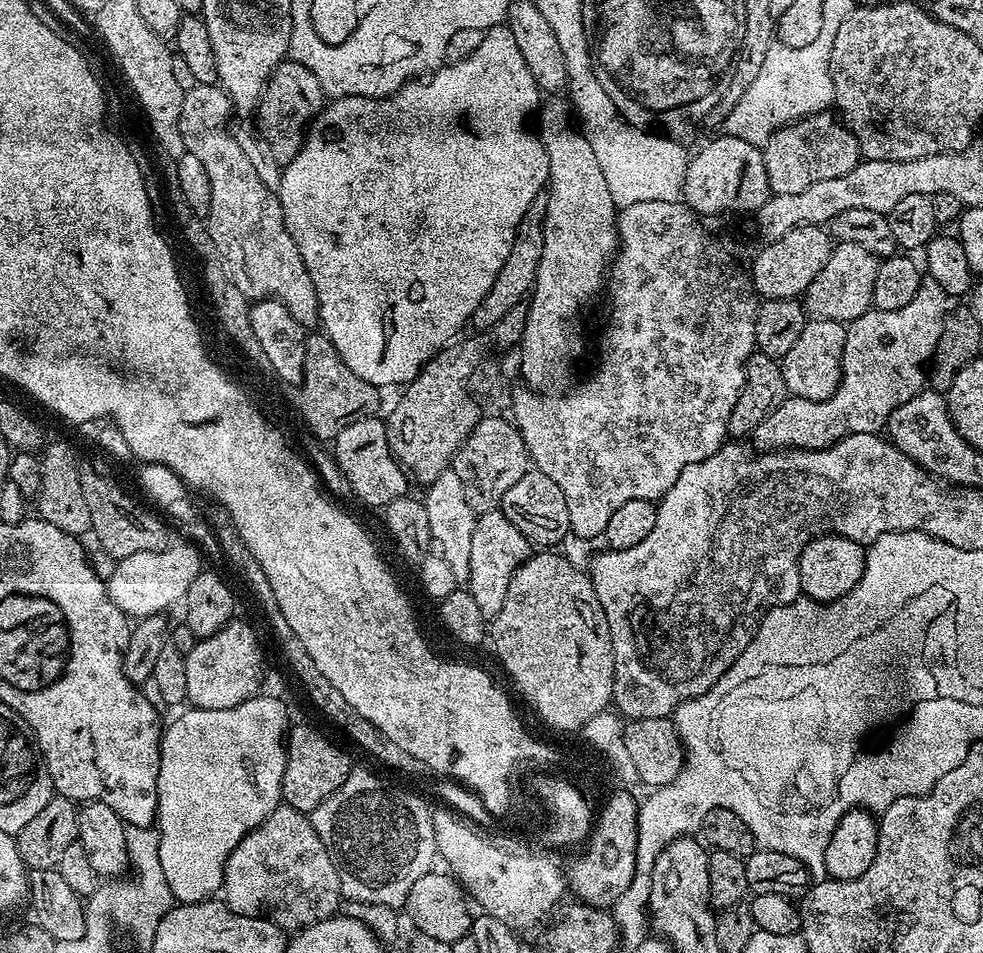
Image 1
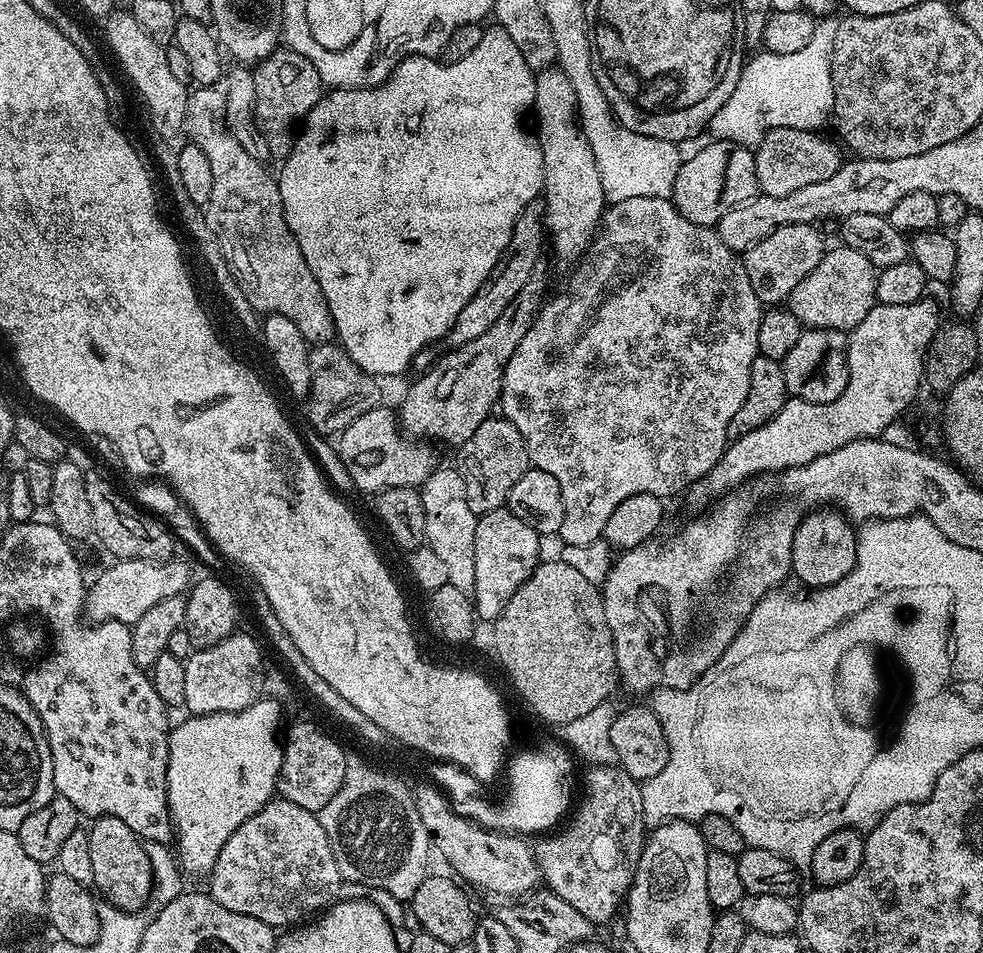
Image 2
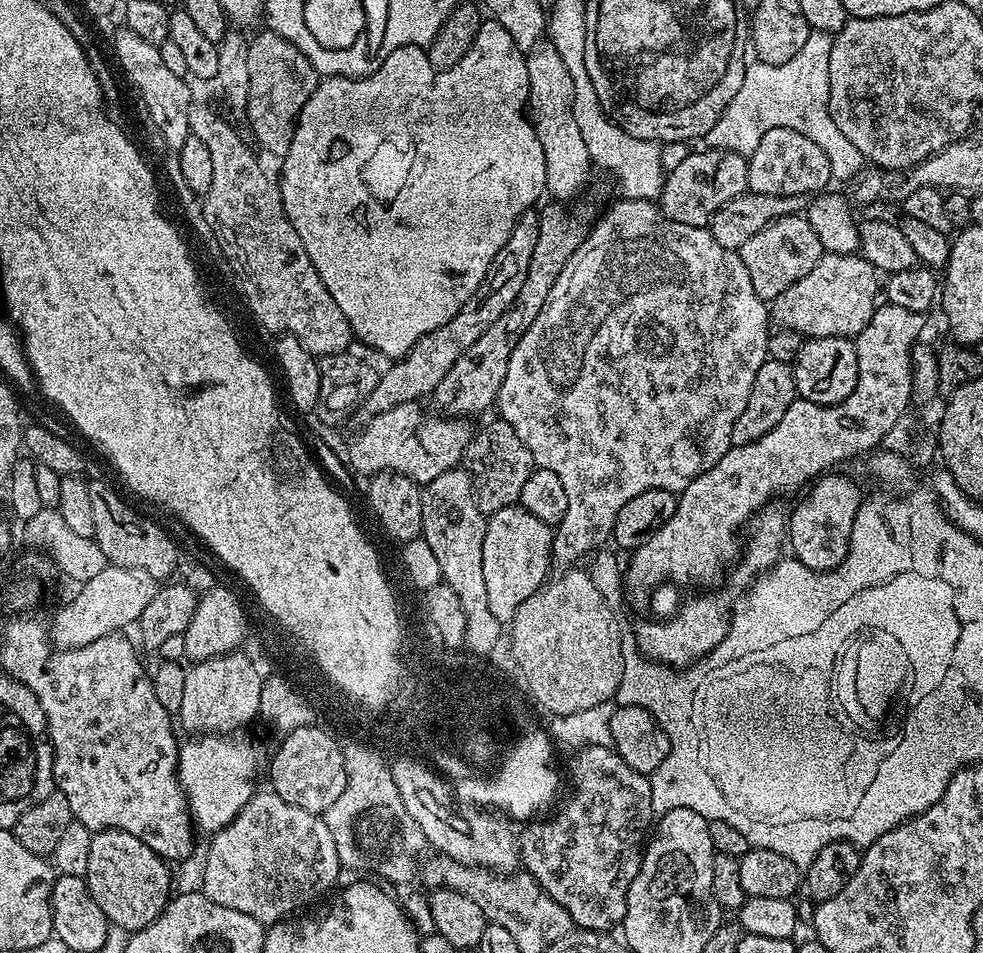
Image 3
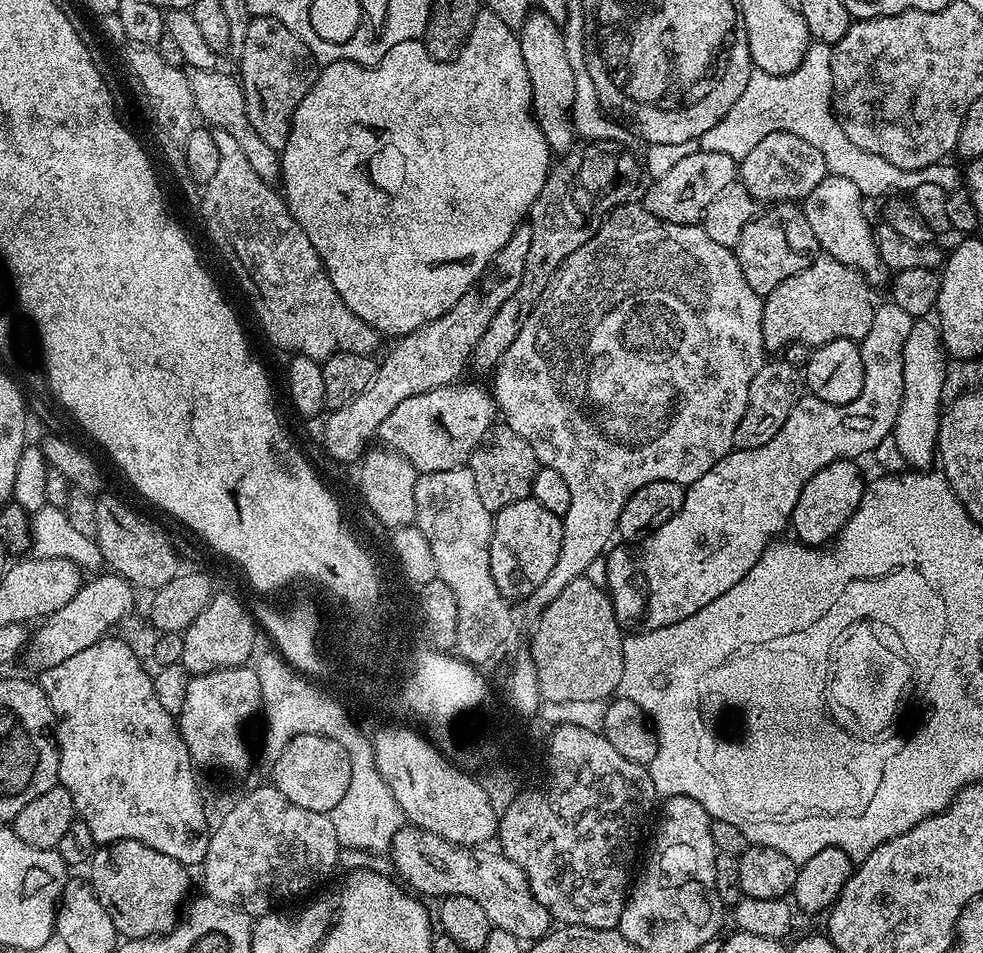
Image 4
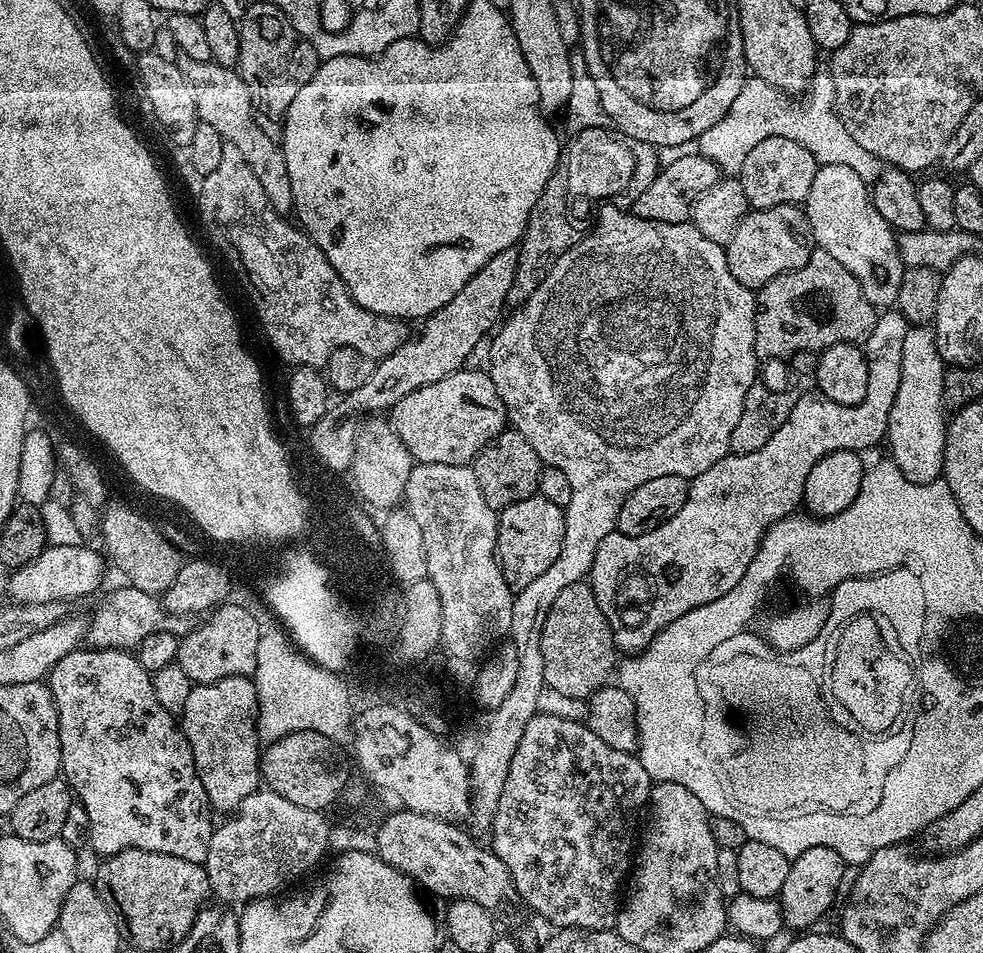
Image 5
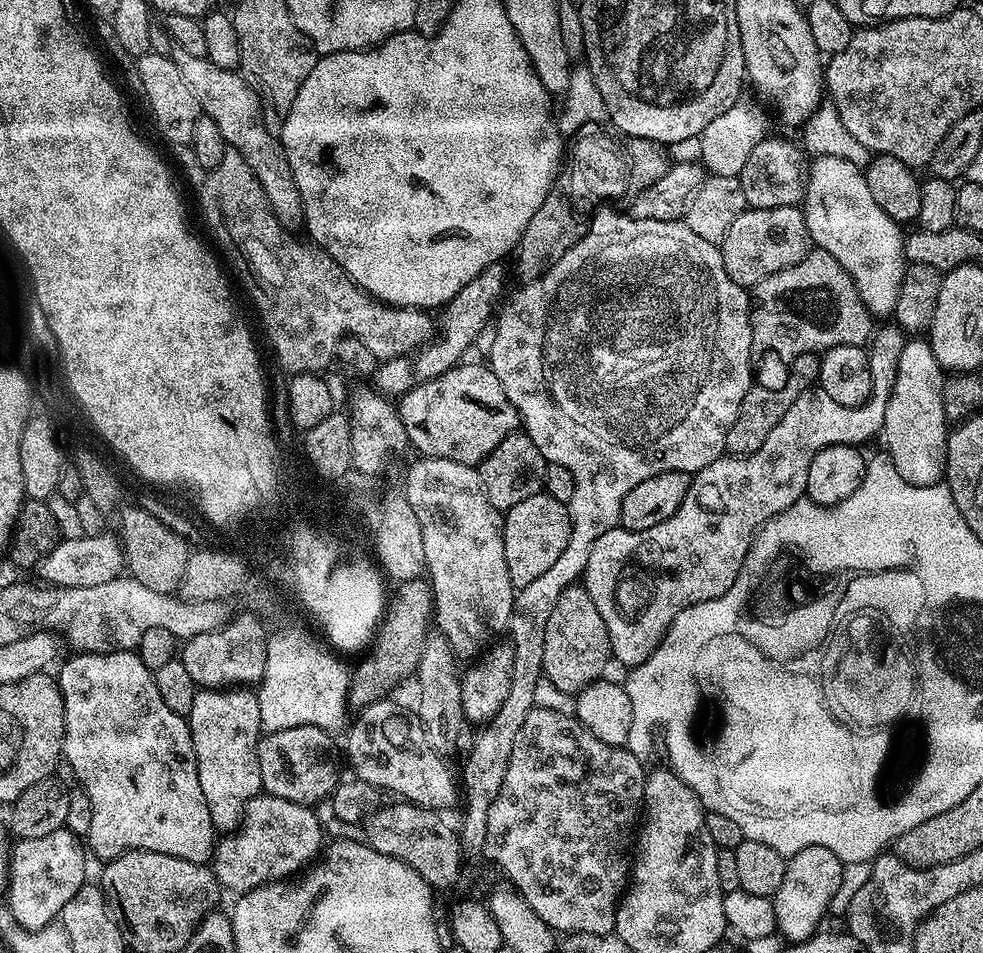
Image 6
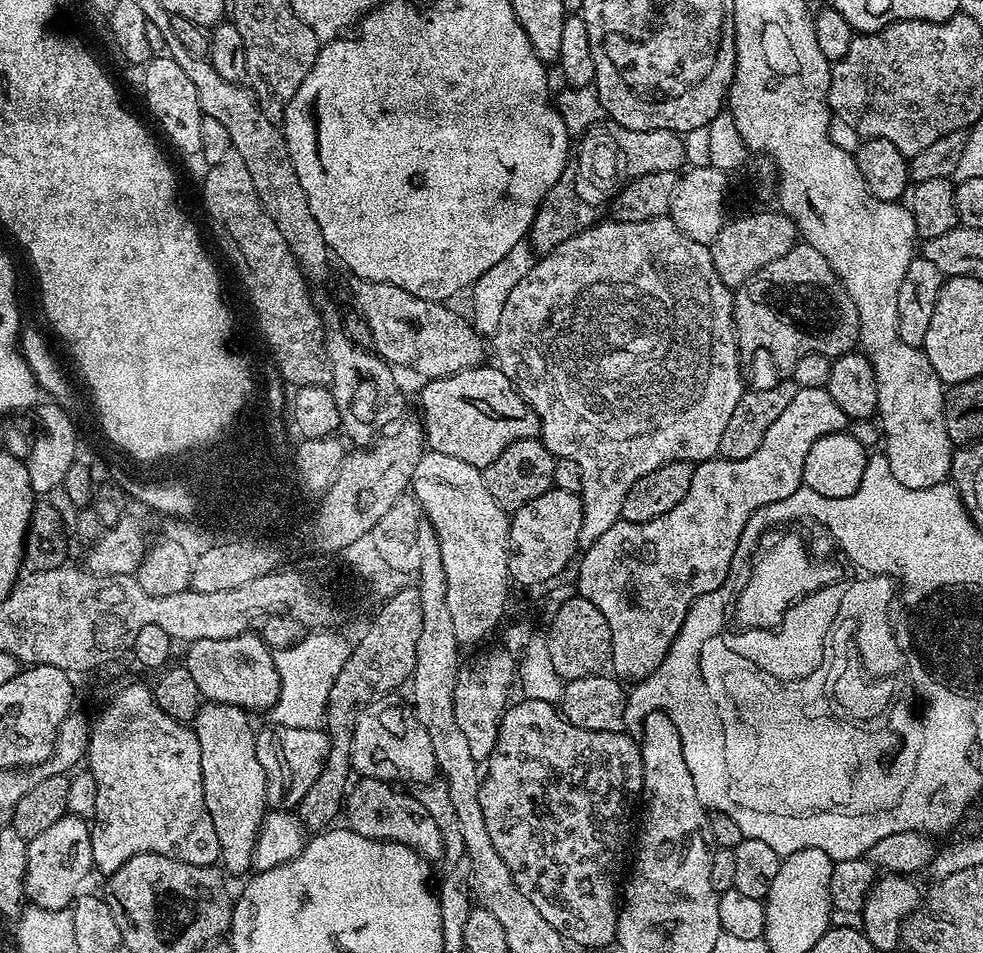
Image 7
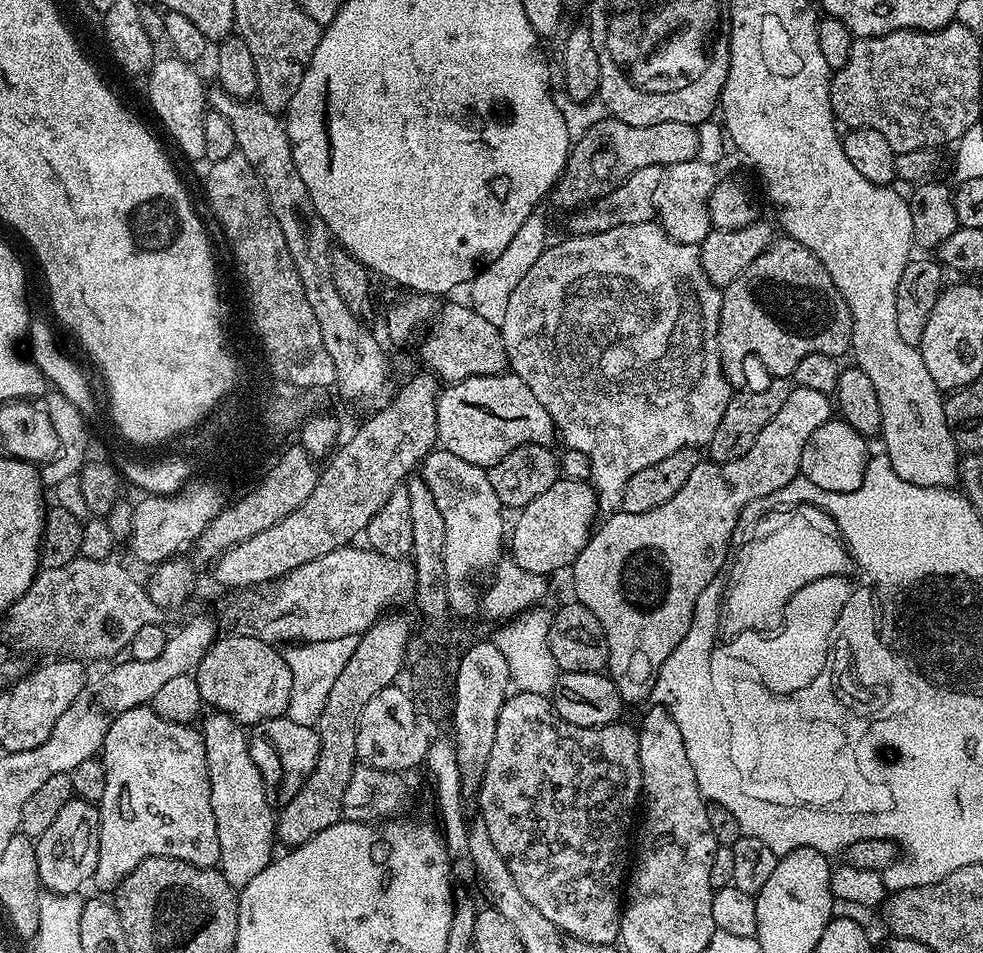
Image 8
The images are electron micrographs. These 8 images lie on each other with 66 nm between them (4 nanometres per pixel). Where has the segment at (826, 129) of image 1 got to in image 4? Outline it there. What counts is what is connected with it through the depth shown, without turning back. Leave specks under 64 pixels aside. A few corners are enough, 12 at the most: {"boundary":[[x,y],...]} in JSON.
{"boundary":[[766,134],[738,164],[764,206],[802,202],[828,175],[798,134]]}

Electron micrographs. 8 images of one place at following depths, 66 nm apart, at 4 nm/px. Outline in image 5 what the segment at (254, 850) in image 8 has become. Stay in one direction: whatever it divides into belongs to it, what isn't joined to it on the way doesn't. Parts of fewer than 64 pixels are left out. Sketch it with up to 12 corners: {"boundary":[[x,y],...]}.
{"boundary":[[255,679],[190,690],[182,731],[217,813],[261,787]]}

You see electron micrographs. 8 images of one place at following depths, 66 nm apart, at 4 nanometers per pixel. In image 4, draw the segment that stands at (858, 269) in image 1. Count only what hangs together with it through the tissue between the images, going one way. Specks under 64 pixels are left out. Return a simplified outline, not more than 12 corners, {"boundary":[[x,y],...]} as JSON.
{"boundary":[[830,255],[763,297],[762,338],[863,341],[877,310]]}

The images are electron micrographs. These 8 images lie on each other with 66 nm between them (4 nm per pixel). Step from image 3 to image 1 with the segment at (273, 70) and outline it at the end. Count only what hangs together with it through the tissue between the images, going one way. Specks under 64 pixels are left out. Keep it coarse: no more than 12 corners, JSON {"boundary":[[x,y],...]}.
{"boundary":[[288,58],[258,105],[258,133],[289,164],[326,97]]}

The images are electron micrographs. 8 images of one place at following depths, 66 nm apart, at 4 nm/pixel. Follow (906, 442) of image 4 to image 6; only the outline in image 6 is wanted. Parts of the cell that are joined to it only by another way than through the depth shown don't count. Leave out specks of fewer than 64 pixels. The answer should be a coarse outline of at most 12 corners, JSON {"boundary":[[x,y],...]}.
{"boundary":[[905,343],[882,448],[907,484],[944,480],[946,373]]}

